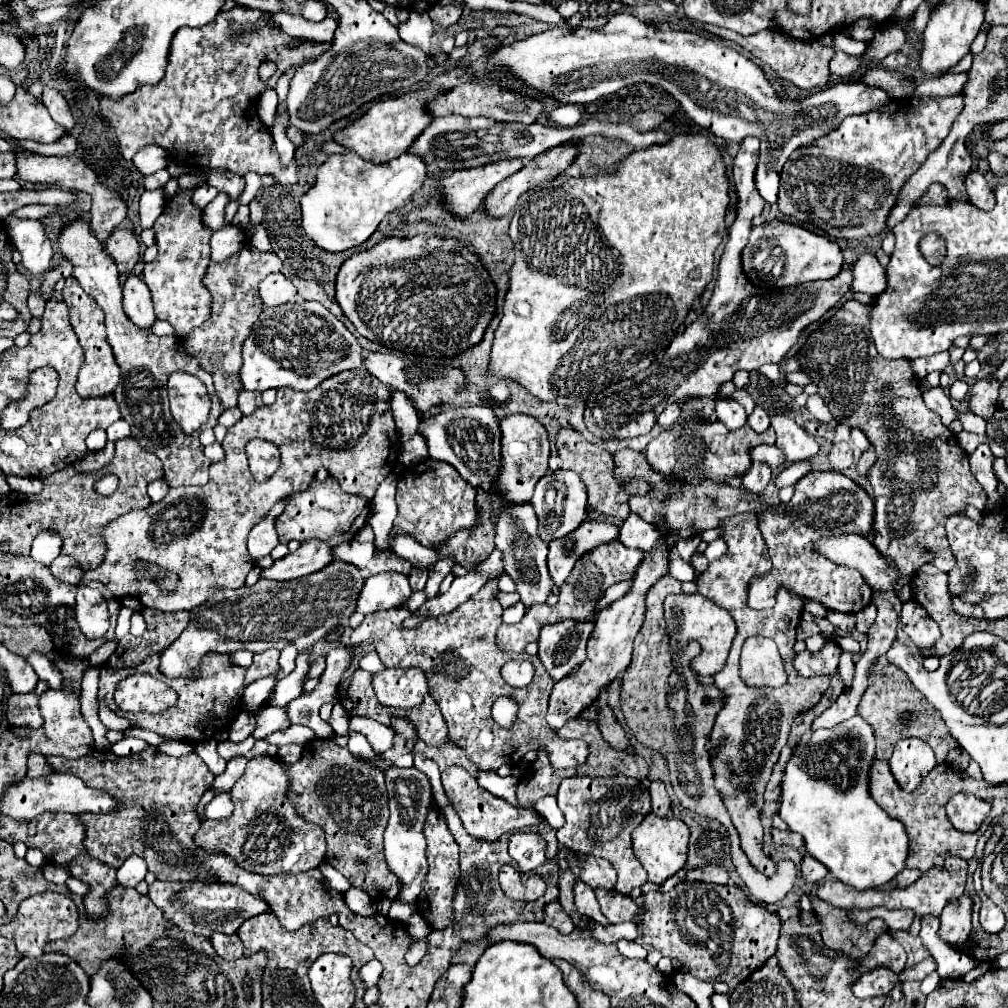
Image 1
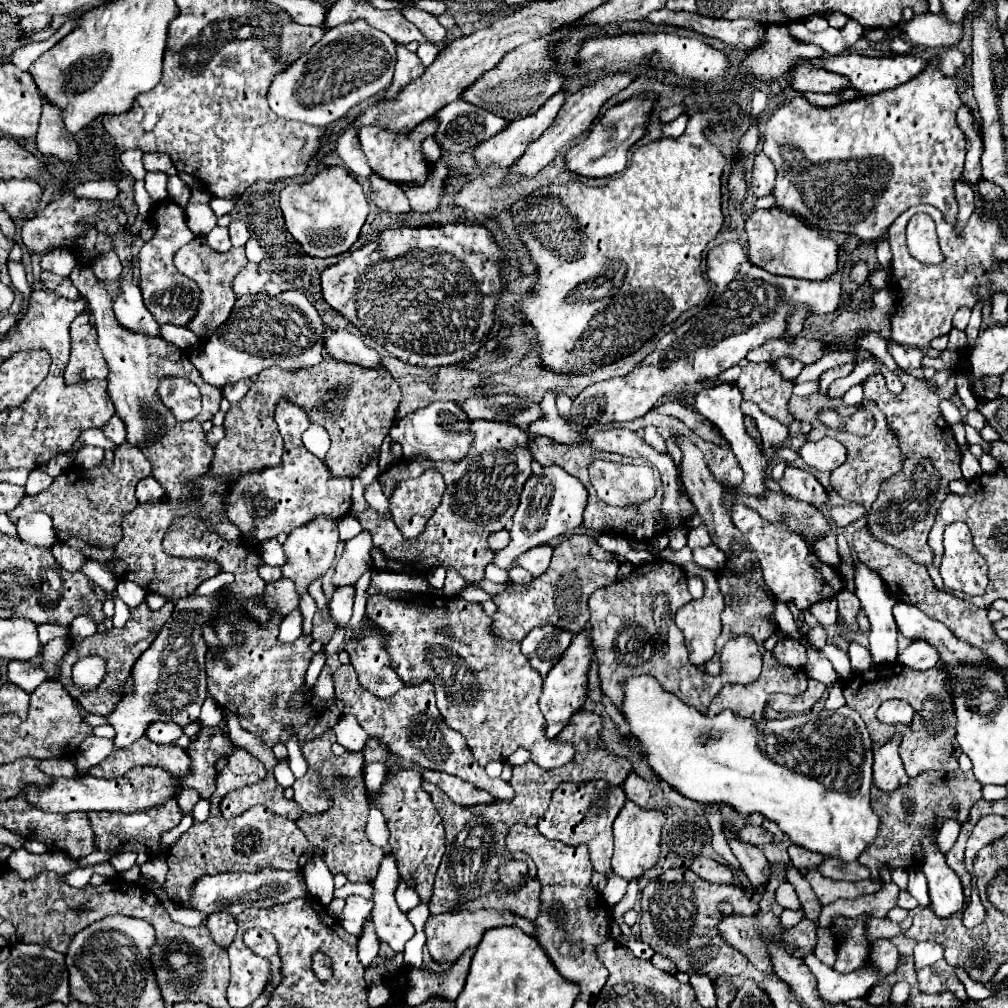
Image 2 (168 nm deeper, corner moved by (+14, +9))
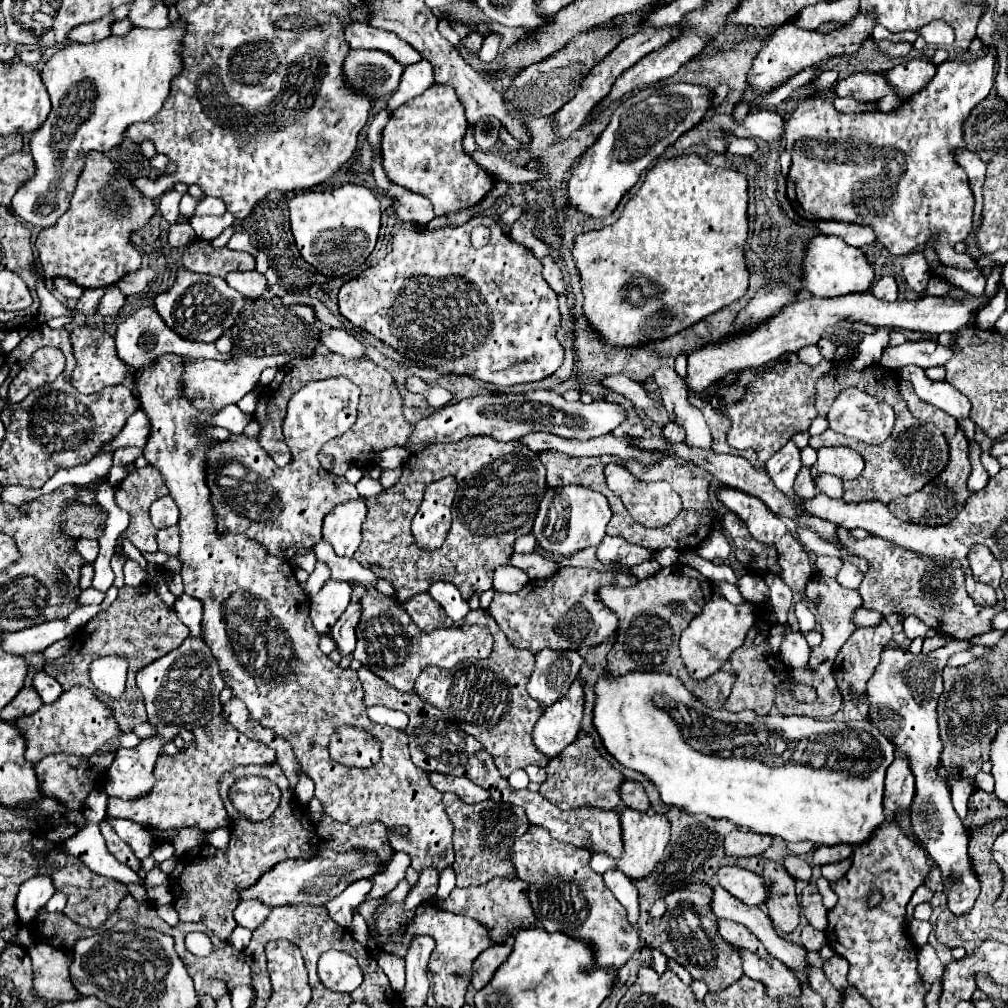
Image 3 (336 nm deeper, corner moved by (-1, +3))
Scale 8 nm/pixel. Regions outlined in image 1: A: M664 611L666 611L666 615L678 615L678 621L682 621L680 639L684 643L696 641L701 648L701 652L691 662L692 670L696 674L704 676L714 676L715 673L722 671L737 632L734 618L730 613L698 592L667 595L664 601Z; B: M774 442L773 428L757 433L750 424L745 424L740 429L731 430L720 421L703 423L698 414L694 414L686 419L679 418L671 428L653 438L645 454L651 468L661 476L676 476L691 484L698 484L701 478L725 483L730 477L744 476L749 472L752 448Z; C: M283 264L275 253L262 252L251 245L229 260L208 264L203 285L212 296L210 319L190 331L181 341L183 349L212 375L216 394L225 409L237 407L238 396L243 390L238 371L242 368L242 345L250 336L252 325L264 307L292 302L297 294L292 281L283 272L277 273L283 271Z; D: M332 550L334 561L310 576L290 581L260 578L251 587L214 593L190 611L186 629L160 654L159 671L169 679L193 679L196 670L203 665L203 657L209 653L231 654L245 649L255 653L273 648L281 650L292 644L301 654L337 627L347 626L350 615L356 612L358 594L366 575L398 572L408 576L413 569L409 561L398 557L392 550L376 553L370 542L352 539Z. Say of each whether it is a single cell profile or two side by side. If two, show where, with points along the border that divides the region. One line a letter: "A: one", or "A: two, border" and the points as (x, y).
A: one
B: one
C: two, border (276, 273), (270, 272), (257, 285), (257, 293), (264, 306)
D: two, border (334, 560), (340, 559), (349, 562), (366, 574)

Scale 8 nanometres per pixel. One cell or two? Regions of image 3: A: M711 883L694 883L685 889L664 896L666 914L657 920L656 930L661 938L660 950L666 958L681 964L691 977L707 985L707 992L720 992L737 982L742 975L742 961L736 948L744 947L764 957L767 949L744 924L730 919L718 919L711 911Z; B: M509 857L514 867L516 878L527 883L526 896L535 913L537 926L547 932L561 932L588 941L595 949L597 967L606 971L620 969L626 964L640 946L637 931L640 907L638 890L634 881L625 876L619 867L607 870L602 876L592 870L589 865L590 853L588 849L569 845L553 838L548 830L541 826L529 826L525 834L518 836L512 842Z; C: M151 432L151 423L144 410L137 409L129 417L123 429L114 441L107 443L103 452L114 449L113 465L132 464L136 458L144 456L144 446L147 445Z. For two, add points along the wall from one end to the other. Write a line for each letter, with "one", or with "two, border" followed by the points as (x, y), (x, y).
A: two, border (718, 919), (718, 933), (735, 948)
B: two, border (602, 876), (603, 882), (626, 910), (627, 919), (636, 928)
C: two, border (143, 448), (140, 446), (127, 446), (115, 450)

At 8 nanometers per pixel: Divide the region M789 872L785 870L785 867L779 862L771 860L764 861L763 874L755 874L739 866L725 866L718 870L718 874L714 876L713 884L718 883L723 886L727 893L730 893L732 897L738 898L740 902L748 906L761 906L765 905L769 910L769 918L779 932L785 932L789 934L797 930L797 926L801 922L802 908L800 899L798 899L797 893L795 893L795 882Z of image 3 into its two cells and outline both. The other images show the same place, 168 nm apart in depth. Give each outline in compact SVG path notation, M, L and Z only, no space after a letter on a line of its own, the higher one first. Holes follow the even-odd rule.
M764 861L763 874L770 889L764 905L769 910L769 918L779 932L789 934L797 930L801 922L802 908L795 893L795 881L779 862Z
M725 866L714 876L713 884L723 886L732 897L748 906L764 905L770 897L770 889L766 878L755 872L750 872L739 866Z

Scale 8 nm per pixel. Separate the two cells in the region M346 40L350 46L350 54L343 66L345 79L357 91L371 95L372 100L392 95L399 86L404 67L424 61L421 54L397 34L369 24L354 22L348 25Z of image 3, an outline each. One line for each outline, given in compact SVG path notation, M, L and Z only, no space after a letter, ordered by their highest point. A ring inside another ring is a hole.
M351 23L346 27L346 40L350 49L380 50L389 54L401 66L411 66L424 61L421 54L412 48L411 44L403 41L399 36L387 29Z
M350 49L343 70L351 87L375 100L397 90L404 66L380 50Z

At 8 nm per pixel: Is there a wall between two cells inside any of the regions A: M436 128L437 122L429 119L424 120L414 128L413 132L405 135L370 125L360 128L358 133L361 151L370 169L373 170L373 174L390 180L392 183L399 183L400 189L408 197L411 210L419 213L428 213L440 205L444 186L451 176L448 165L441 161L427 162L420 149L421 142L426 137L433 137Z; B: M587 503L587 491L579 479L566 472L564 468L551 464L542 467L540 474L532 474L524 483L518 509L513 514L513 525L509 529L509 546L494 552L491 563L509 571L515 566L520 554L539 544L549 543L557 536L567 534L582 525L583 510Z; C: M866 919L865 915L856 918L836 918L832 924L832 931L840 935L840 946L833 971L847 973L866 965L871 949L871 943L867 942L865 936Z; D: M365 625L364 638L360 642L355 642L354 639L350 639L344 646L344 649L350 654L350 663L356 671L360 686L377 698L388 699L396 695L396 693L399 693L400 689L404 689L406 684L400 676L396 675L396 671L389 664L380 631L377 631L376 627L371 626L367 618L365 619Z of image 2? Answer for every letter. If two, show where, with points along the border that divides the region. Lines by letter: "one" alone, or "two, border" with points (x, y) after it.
A: two, border (429, 163), (427, 175), (420, 183), (412, 183), (410, 181), (399, 183)
B: one
C: one
D: one

